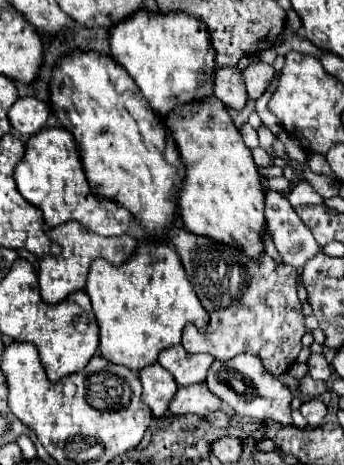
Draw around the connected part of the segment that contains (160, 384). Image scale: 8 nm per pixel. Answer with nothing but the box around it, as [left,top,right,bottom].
[140,362,178,418]

